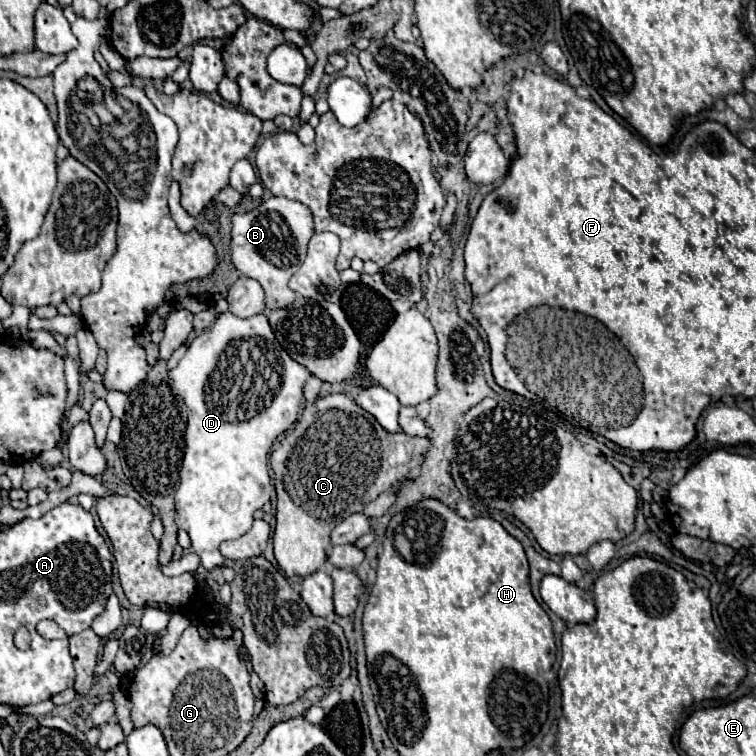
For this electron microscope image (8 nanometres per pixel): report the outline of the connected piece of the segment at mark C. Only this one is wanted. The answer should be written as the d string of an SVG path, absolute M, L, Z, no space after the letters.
M328 395L324 399L318 397L314 403L308 403L302 411L302 417L298 419L298 425L274 447L270 455L278 493L276 529L272 541L276 561L284 569L286 577L308 577L316 573L328 561L332 529L348 515L362 511L370 501L374 501L380 493L388 491L398 481L416 473L424 463L424 455L428 453L430 445L432 443L428 437L420 439L406 433L386 433L380 423L348 395Z

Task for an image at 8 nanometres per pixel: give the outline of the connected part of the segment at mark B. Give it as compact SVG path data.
M268 197L250 213L232 217L232 263L240 271L240 275L256 279L266 291L266 307L282 309L288 307L296 293L288 287L288 279L298 271L298 265L304 261L306 243L314 235L314 221L308 207L302 203L284 199L284 197Z

